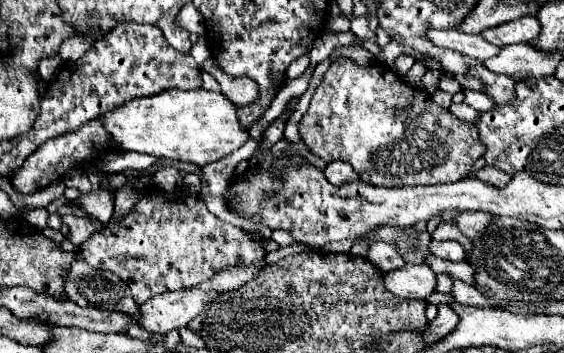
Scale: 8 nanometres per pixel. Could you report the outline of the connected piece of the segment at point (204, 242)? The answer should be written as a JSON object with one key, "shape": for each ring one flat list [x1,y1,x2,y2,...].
{"shape":[[142,196,126,216,112,218,80,246,84,260,98,270,118,274,130,286,138,304,166,290,200,286,228,266,252,264,264,256,264,248,256,238,222,222,206,206,188,206,174,200,158,206,144,204,148,202]]}

